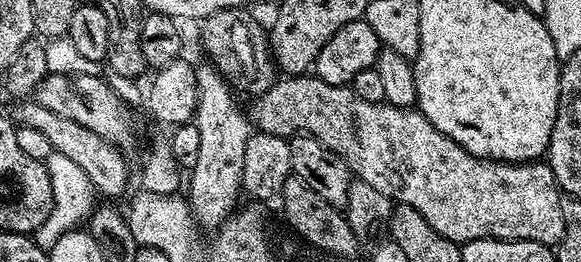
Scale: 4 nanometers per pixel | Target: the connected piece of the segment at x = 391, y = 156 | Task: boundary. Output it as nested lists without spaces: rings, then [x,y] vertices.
[[[314,74],[276,79],[274,86],[265,90],[265,94],[254,97],[252,104],[255,105],[249,108],[249,116],[258,131],[284,138],[290,138],[296,133],[313,137],[329,150],[333,150],[333,154],[341,157],[358,179],[369,182],[369,186],[373,186],[376,190],[381,190],[381,194],[388,196],[395,204],[413,206],[413,210],[417,210],[417,214],[421,214],[421,218],[425,218],[425,222],[429,222],[429,226],[433,226],[433,230],[437,230],[437,234],[449,238],[455,244],[462,246],[470,240],[528,240],[529,242],[555,246],[558,245],[559,240],[565,234],[565,214],[561,214],[561,189],[558,182],[555,181],[550,163],[509,164],[501,160],[483,160],[479,156],[469,154],[457,142],[453,142],[453,138],[441,134],[441,130],[437,130],[437,126],[433,126],[433,122],[429,122],[429,118],[425,118],[423,113],[415,108],[398,108],[386,102],[382,104],[361,102],[361,98],[357,98],[351,93],[350,87],[333,86]]]

